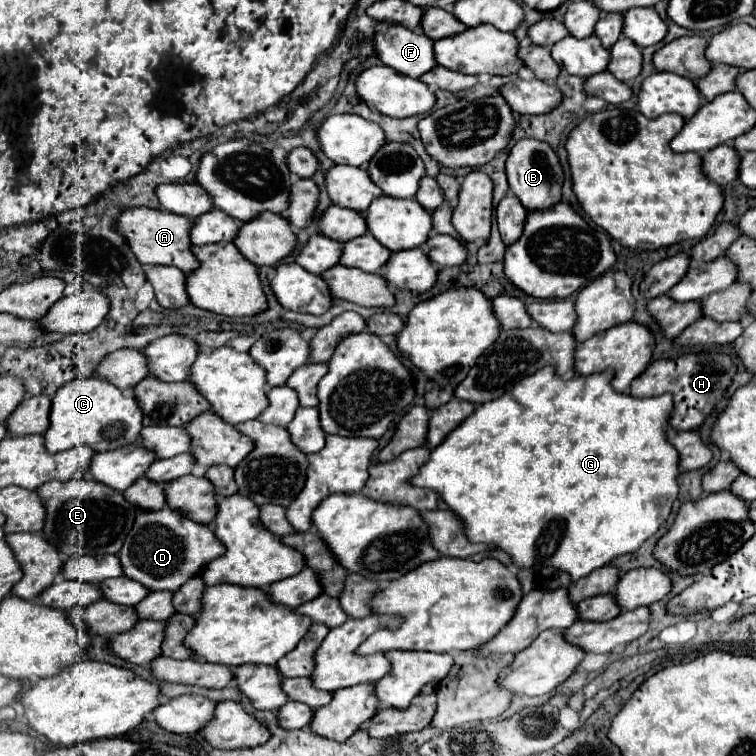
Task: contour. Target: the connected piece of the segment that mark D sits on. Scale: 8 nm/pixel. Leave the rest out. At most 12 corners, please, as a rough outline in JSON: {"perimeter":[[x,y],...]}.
{"perimeter":[[170,510],[136,516],[124,576],[176,592],[226,552],[212,528]]}

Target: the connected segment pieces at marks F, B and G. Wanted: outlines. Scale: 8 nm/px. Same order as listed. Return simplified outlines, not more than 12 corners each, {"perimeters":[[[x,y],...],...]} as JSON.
{"perimeters":[[[390,24],[374,46],[386,66],[420,78],[436,66],[434,40]],[[518,140],[506,174],[530,210],[562,200],[564,170],[540,140]],[[552,366],[410,482],[572,580],[678,496],[672,396]]]}

